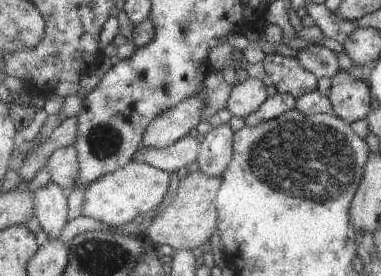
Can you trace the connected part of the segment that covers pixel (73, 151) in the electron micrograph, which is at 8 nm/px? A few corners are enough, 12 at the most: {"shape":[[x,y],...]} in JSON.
{"shape":[[60,148],[49,159],[52,181],[68,191],[81,179],[81,153]]}

